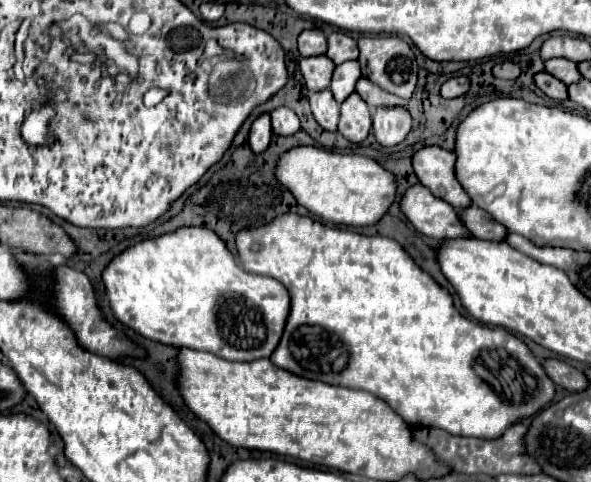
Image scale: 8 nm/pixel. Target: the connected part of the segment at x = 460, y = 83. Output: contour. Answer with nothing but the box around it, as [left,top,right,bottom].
[441,75,471,99]

